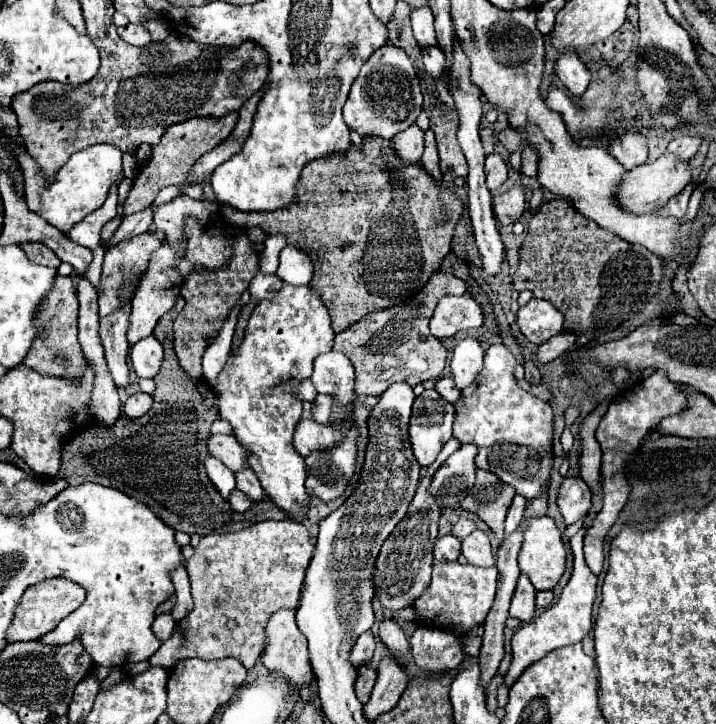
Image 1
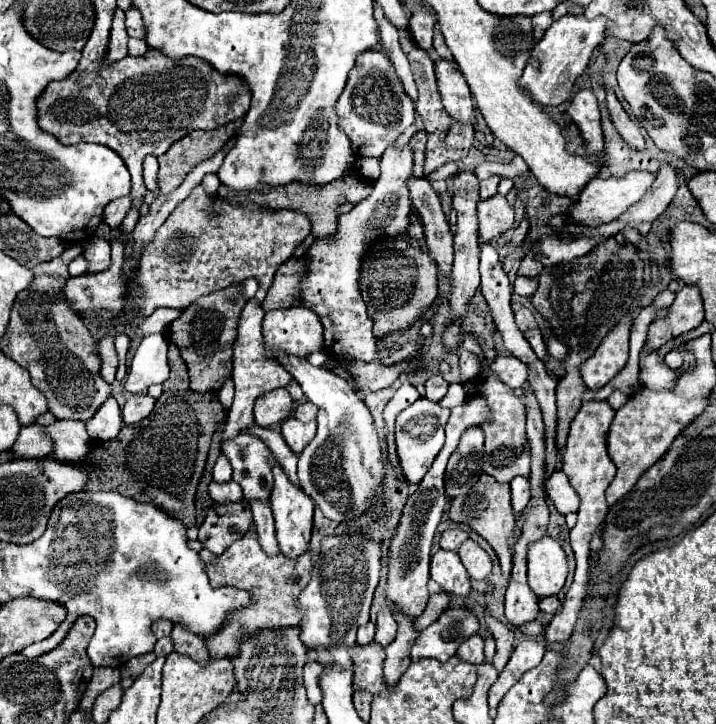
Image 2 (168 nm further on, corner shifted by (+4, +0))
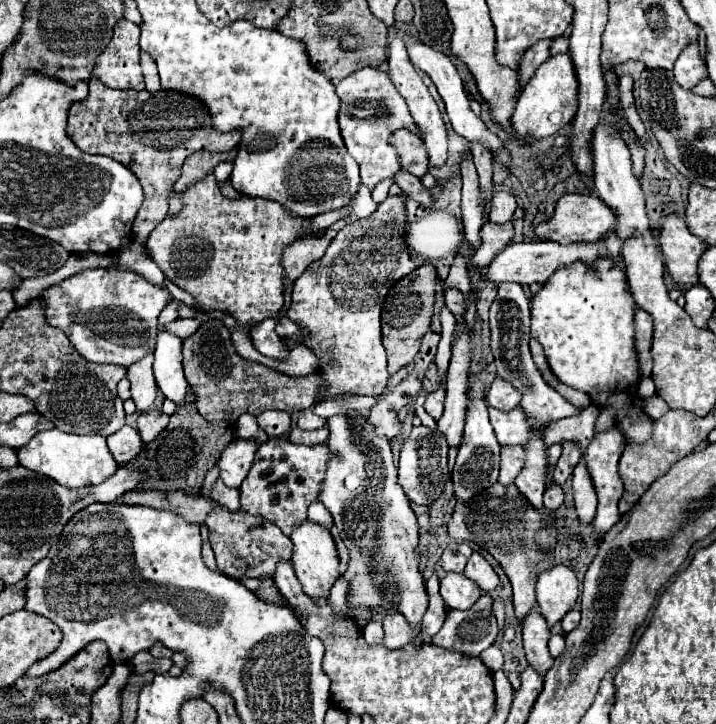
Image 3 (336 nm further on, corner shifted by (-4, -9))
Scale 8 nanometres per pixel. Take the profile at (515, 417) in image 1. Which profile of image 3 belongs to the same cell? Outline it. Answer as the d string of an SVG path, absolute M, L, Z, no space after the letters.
M513 445L513 447L503 447L501 449L501 473L499 473L499 483L511 485L519 471L523 469L523 447Z

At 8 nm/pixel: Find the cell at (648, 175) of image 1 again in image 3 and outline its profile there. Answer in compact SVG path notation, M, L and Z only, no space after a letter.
M563 195L555 207L553 217L535 227L535 237L541 241L557 241L561 245L591 243L591 241L597 241L603 233L607 233L613 225L615 225L613 211L599 197L595 197L595 195Z

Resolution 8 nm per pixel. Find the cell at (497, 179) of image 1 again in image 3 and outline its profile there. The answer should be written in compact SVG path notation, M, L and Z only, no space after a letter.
M495 191L495 197L491 201L491 223L509 223L513 221L513 211L517 209L517 201L507 191Z

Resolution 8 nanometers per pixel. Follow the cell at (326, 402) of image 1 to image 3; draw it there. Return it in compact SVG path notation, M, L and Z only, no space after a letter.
M307 409L307 411L301 411L301 413L299 413L299 417L297 417L295 423L297 423L301 429L321 429L327 421L325 421L323 417L315 415L311 409Z

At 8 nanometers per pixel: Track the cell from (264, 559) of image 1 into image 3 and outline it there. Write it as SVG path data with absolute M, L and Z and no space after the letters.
M263 579L261 581L261 589L257 591L257 595L263 599L263 601L271 601L271 603L281 603L281 595L279 595L279 589L273 585L273 579Z

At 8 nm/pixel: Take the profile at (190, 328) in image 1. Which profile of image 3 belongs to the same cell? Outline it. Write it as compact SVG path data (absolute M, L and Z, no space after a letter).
M207 319L195 335L183 341L183 369L195 395L195 407L207 421L227 421L233 425L243 413L261 415L267 409L297 415L323 399L323 377L319 373L289 377L269 367L239 359L231 343L231 331L219 319Z

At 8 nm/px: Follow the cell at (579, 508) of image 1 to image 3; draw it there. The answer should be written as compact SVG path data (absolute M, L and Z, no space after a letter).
M551 485L543 493L543 505L549 511L555 511L563 503L563 489L559 485Z

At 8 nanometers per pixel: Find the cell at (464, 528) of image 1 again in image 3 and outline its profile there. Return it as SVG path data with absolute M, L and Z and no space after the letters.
M449 543L441 555L441 567L449 573L463 573L467 559L471 557L473 549L467 543Z

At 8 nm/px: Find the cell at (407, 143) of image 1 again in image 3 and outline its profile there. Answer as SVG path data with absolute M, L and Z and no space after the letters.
M405 195L387 197L371 217L345 225L327 247L323 259L311 263L293 285L293 301L287 311L287 317L293 323L301 325L301 333L293 335L291 339L285 339L283 345L287 349L305 345L317 355L319 359L317 371L325 379L329 391L325 395L329 397L337 397L343 393L375 397L381 395L387 385L389 373L387 373L387 353L385 347L381 345L381 309L389 289L399 279L415 271L415 263L411 261L405 243L405 227L407 227Z

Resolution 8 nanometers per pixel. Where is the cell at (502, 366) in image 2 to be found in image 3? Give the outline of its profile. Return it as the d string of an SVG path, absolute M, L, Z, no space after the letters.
M497 377L487 393L487 401L491 407L507 413L519 405L519 391L515 391L515 387Z

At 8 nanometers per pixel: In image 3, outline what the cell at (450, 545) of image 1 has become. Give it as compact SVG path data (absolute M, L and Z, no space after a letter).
M447 573L447 577L441 579L441 597L449 609L465 611L481 597L481 589L465 575Z

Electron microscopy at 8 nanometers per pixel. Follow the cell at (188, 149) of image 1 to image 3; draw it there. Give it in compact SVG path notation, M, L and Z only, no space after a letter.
M197 151L193 155L189 155L183 163L183 173L175 183L175 191L185 191L187 185L191 185L193 181L199 181L199 177L207 175L213 171L213 167L221 161L233 161L237 155L237 151L227 151L227 153L207 153L207 151Z

